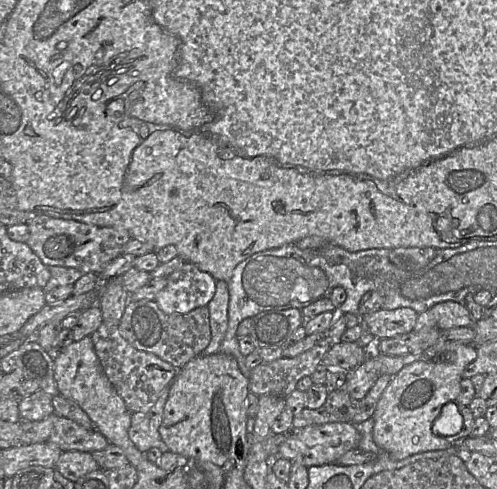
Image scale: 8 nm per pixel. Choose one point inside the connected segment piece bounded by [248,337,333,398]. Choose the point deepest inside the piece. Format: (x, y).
(279, 377)

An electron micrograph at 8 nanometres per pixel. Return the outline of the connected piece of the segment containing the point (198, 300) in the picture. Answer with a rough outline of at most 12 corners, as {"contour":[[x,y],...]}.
{"contour":[[185,262],[154,301],[166,314],[208,305],[216,282]]}

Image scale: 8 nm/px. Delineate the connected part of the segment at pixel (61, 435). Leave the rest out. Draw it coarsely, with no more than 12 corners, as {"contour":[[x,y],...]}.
{"contour":[[57,417],[49,437],[62,452],[92,453],[109,441],[95,428]]}

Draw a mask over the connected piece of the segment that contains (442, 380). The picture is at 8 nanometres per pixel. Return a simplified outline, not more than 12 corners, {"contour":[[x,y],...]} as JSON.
{"contour":[[477,347],[392,376],[372,416],[394,460],[455,445],[432,432]]}

